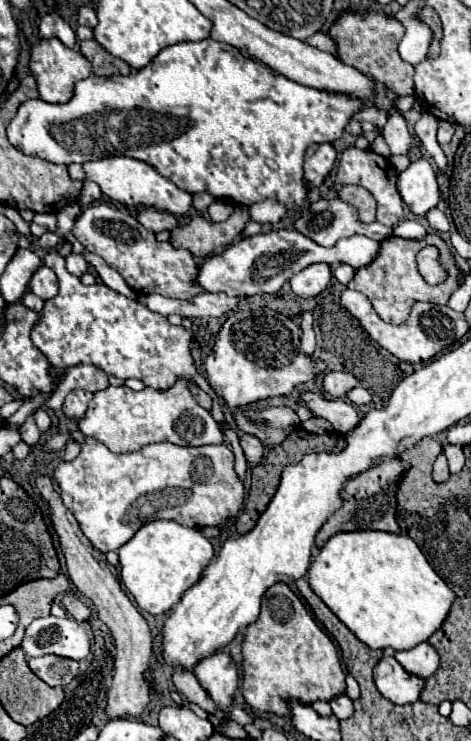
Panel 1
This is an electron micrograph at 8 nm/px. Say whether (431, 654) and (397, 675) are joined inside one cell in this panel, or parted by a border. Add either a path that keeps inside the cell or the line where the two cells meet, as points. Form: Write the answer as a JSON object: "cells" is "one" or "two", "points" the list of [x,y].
{"cells":"two","points":[[394,657],[400,662],[400,665],[402,665],[402,667],[404,667],[404,669],[408,671],[408,673],[413,673],[418,677],[426,678]]}

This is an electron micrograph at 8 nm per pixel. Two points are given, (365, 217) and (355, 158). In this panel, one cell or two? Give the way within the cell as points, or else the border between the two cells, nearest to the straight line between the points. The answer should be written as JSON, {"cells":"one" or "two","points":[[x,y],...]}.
{"cells":"two","points":[[335,195],[337,195],[340,192],[340,189],[344,188],[344,185],[354,184],[365,187],[374,196],[374,199],[376,200],[376,220]]}

